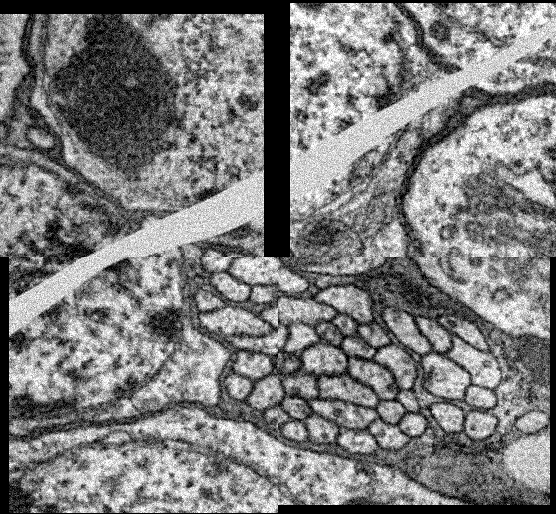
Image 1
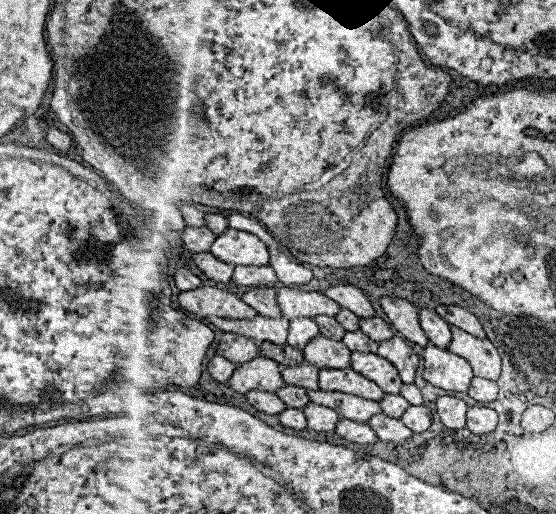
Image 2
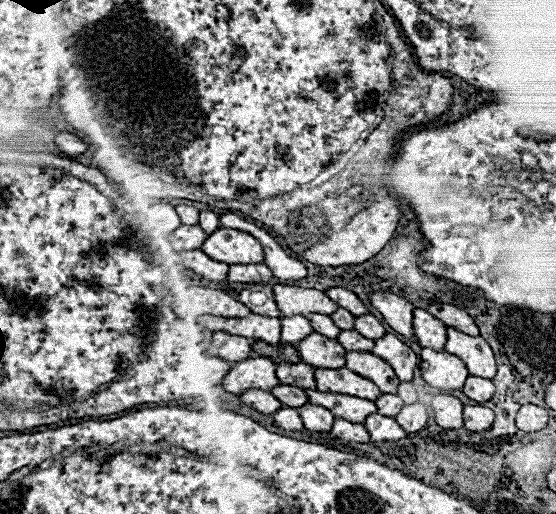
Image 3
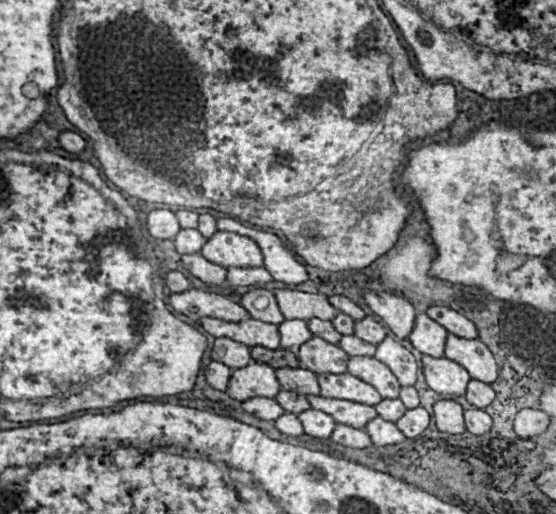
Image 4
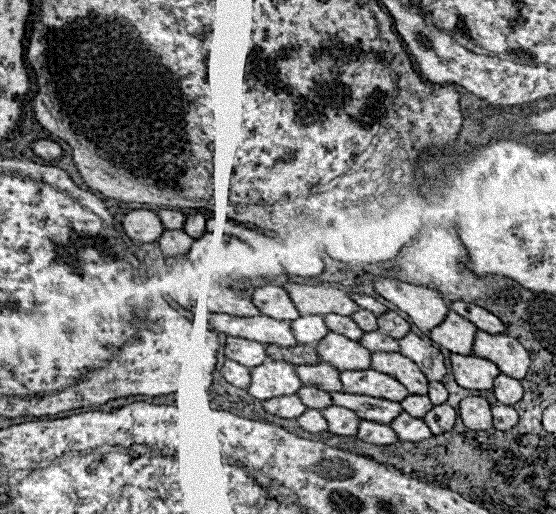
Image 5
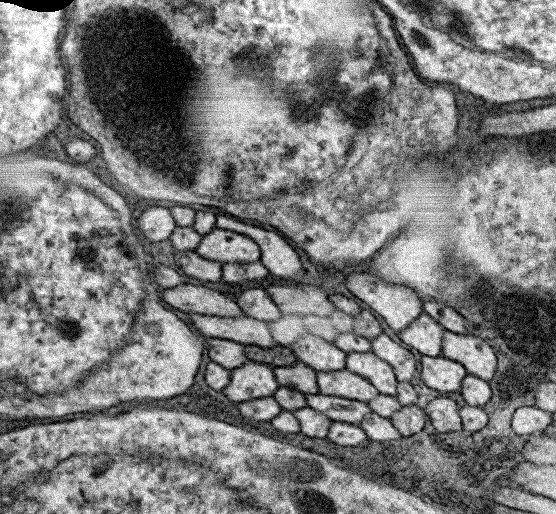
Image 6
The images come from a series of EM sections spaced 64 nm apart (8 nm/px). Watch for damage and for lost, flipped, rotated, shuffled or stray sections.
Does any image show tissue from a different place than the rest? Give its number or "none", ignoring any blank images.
none

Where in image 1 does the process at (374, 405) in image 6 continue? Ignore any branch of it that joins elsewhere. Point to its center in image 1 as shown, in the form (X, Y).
(389, 411)

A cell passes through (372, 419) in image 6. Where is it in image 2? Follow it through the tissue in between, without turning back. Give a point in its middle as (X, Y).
(388, 428)

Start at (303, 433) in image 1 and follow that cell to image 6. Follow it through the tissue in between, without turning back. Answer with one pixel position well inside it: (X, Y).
(284, 422)

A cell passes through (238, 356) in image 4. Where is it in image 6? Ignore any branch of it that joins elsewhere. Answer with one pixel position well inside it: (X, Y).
(228, 354)

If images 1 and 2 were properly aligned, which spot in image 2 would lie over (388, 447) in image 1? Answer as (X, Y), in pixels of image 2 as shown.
(389, 438)

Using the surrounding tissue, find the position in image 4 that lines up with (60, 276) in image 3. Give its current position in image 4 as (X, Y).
(58, 270)

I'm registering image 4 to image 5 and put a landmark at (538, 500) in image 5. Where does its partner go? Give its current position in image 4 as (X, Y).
(507, 502)

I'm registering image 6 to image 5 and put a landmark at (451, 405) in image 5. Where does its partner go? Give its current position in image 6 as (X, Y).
(421, 407)

